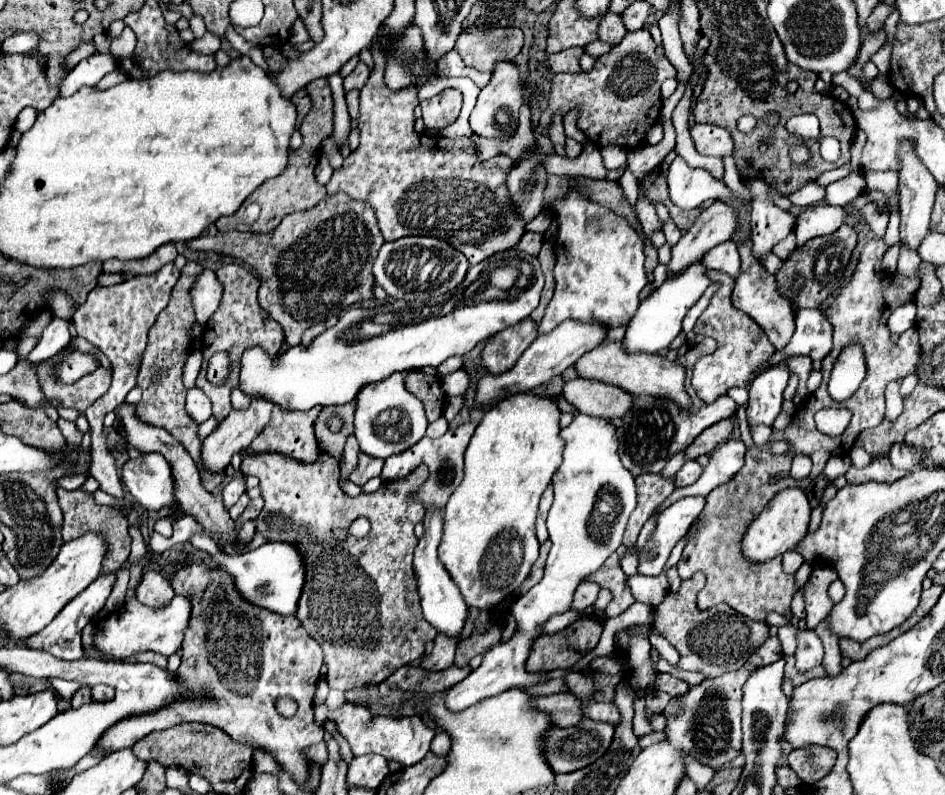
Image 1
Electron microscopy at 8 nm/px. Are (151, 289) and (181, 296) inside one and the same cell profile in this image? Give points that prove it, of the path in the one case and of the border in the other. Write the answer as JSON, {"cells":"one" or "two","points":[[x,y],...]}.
{"cells":"two","points":[[139,368],[147,345],[149,328],[155,323],[157,316],[167,307],[171,292],[180,278],[180,271]]}

